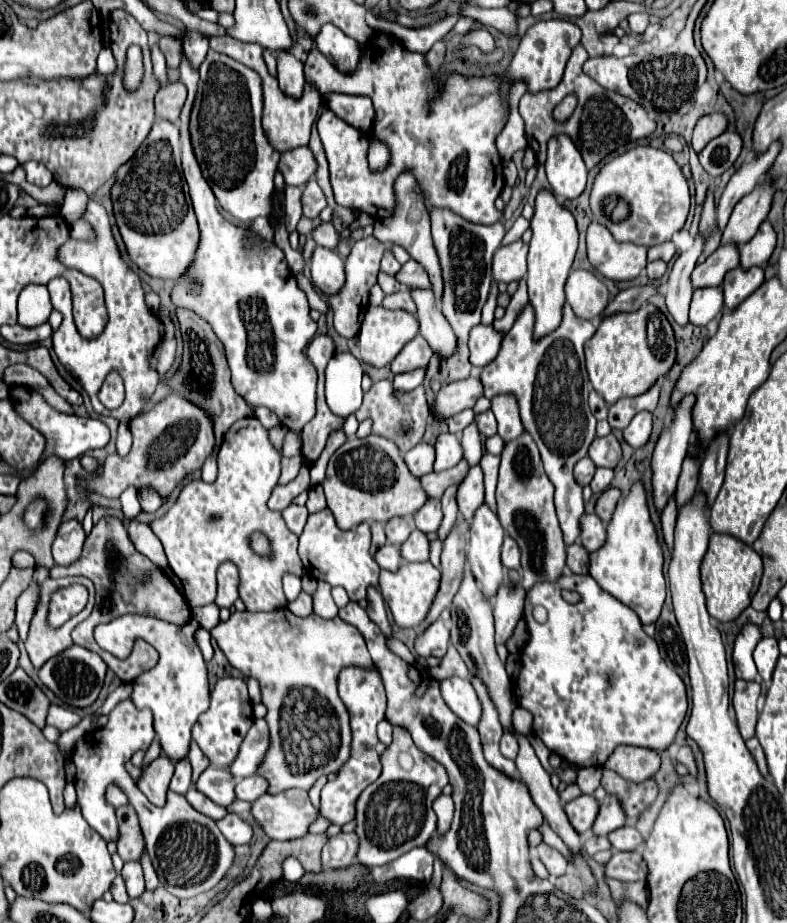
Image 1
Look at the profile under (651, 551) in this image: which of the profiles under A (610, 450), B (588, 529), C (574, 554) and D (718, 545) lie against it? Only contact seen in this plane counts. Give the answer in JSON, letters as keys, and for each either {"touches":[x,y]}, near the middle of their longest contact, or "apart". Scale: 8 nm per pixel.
{"A":"apart","B":{"touches":[603,543]},"C":{"touches":[588,563]},"D":"apart"}

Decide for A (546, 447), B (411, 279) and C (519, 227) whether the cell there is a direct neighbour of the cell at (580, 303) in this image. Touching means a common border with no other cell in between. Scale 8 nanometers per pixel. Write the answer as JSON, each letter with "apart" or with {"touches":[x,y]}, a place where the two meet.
{"A":{"touches":[576,314]},"B":"apart","C":"apart"}

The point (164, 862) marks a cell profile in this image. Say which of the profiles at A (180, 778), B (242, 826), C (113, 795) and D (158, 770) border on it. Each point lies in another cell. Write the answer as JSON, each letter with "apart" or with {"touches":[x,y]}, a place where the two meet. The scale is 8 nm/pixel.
{"A":{"touches":[176,792]},"B":{"touches":[223,834]},"C":{"touches":[127,797]},"D":{"touches":[152,802]}}

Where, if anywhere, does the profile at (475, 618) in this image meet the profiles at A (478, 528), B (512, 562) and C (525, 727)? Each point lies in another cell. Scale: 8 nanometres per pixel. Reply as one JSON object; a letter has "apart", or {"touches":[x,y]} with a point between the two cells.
{"A":{"touches":[479,585]},"B":"apart","C":{"touches":[511,717]}}

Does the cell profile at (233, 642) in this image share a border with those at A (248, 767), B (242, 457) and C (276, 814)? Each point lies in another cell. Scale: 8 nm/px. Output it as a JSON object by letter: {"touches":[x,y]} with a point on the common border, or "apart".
{"A":{"touches":[269,743]},"B":{"touches":[264,611]},"C":{"touches":[287,789]}}

